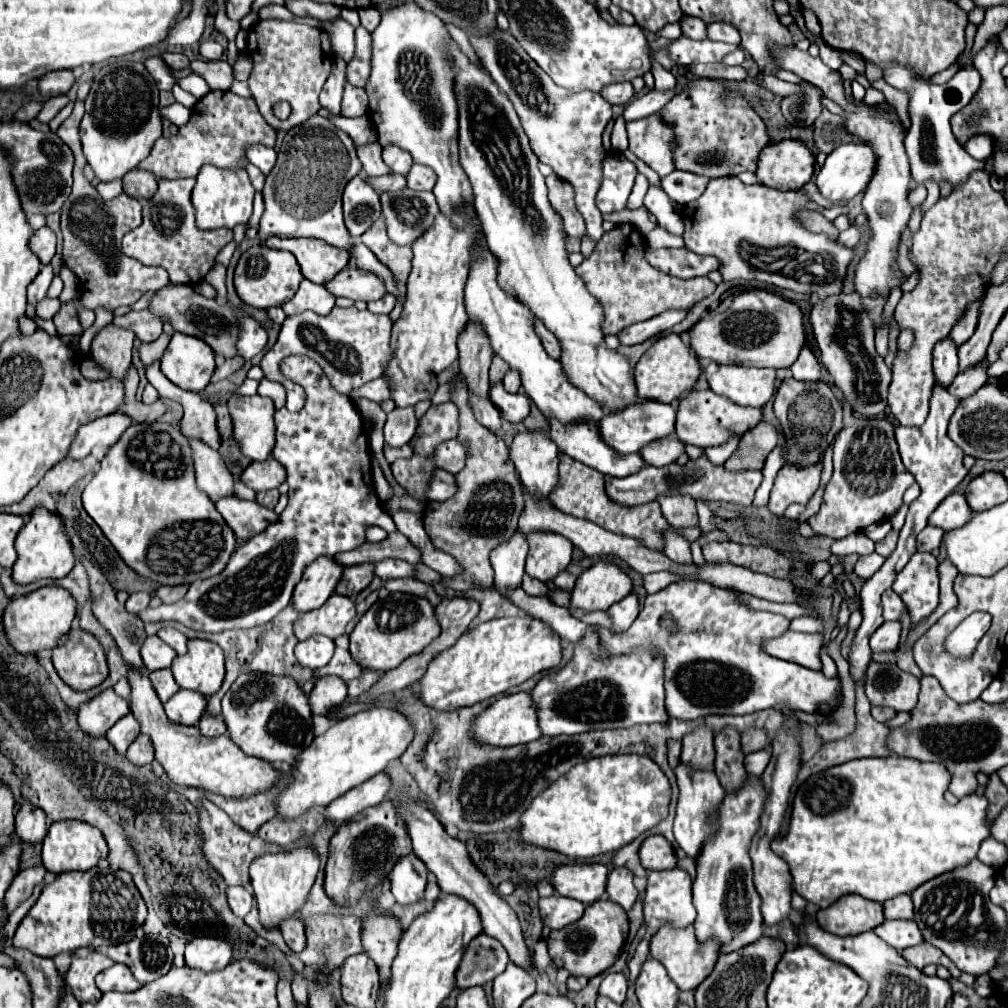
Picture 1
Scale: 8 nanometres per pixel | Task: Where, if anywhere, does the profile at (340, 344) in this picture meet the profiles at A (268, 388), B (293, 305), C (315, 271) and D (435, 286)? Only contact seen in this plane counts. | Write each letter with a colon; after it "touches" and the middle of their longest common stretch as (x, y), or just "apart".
A: touches (281, 385)
B: touches (312, 311)
C: apart
D: touches (388, 348)

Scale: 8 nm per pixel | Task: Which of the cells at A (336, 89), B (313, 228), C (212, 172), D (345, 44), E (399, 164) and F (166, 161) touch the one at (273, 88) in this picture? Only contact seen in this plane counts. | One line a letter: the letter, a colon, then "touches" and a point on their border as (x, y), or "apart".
A: touches (325, 82)
B: touches (300, 123)
C: apart
D: touches (330, 43)
E: apart
F: touches (263, 116)

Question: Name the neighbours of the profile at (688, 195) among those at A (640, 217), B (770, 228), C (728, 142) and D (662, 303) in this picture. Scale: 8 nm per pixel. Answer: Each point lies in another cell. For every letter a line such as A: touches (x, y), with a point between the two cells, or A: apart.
A: apart
B: touches (699, 196)
C: touches (692, 172)
D: apart

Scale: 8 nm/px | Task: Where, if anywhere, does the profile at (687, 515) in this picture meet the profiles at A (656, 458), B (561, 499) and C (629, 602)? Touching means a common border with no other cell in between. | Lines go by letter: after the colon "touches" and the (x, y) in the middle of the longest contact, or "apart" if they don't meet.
A: apart
B: touches (669, 522)
C: apart

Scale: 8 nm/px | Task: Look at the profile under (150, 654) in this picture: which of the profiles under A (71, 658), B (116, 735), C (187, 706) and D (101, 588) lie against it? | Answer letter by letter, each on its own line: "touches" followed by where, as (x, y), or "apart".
A: apart
B: apart
C: apart
D: touches (141, 656)

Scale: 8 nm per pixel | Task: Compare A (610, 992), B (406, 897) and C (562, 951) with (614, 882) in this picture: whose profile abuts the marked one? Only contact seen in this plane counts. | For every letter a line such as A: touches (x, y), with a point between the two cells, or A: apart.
A: apart
B: apart
C: touches (618, 904)

